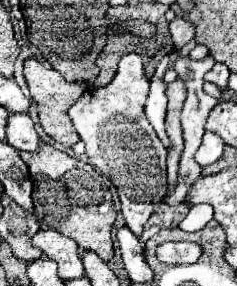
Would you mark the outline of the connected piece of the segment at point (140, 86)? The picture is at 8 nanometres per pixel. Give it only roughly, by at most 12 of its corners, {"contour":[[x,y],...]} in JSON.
{"contour":[[125,54],[69,108],[89,164],[141,238],[167,192],[167,152],[145,118],[149,78]]}

